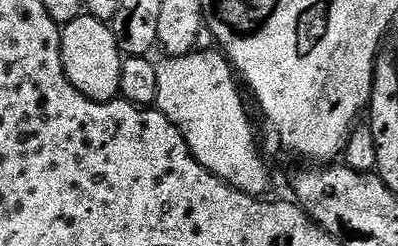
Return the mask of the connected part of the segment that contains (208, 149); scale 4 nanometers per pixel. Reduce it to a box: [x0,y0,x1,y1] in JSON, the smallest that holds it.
[156,49,269,196]

